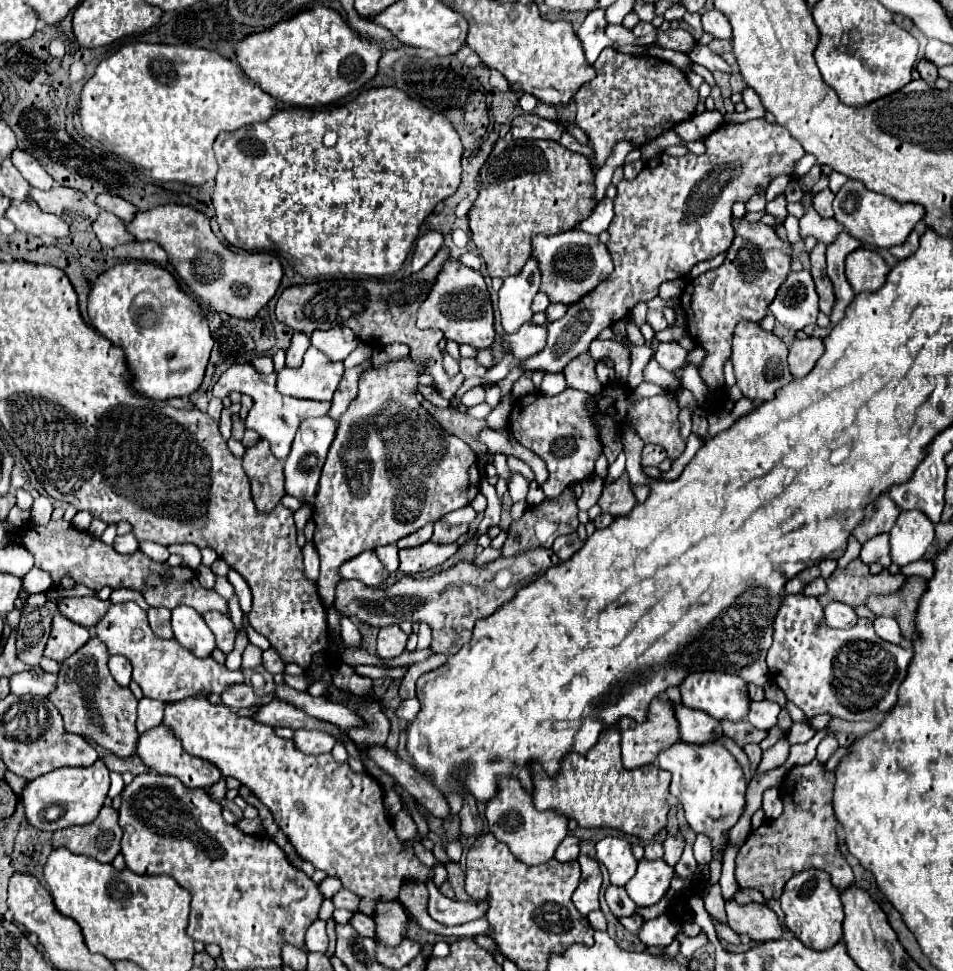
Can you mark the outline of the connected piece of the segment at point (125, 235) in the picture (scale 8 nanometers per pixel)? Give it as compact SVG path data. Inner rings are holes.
M101 210L99 218L95 220L93 230L95 230L99 242L107 248L115 248L119 244L127 244L133 240L133 236L127 232L123 220L111 212L105 212L105 210Z

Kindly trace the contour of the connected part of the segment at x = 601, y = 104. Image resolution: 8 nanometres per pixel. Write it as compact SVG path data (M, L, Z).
M605 48L593 68L597 76L575 94L575 122L589 136L597 168L607 160L615 142L631 140L641 146L647 140L655 140L659 134L691 118L699 104L699 92L687 84L685 74L659 58L619 54Z

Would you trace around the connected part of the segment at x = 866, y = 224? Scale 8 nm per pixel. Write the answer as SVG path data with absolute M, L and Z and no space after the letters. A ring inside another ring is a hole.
M847 180L845 186L841 186L841 190L835 194L833 210L835 210L835 220L843 224L843 228L851 236L859 238L863 246L873 246L873 248L901 246L907 240L907 236L915 230L915 226L925 218L923 206L915 202L895 202L885 194L867 190L867 186L863 186L863 182L859 180Z

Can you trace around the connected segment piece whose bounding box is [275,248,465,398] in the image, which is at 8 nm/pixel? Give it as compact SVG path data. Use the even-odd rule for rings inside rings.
M441 248L437 252L437 256L423 270L419 270L419 272L403 278L403 280L395 280L395 282L393 280L387 280L387 282L385 280L373 280L373 278L343 278L343 280L327 280L327 282L315 282L315 284L303 284L303 286L289 286L289 288L285 288L281 292L281 296L277 300L275 316L285 326L293 328L295 332L305 332L307 336L313 330L329 330L329 328L335 328L335 326L347 326L347 328L351 328L355 332L355 336L361 342L365 342L369 346L385 346L385 344L393 344L393 342L407 344L407 346L411 346L411 356L417 362L427 362L427 364L423 364L425 366L423 372L425 374L431 374L435 378L435 382L437 382L437 386L441 390L441 396L443 398L453 398L453 394L461 388L461 384L463 384L465 378L461 378L461 382L455 382L455 380L447 378L443 366L437 364L437 354L435 352L441 350L439 348L439 340L443 338L443 332L441 330L421 330L421 328L415 326L417 310L419 310L421 302L427 298L427 294L429 294L429 290L431 290L437 274L439 274L439 270L441 270L441 266L443 266L443 262L447 258L449 258L447 256L447 248ZM379 310L383 310L387 314L385 324L375 324L373 322L373 314L379 312Z

